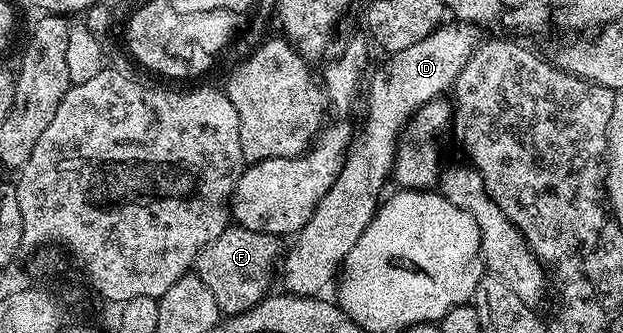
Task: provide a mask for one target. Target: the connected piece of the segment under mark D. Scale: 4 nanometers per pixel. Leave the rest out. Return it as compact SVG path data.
M460 21L453 25L437 26L424 40L387 55L375 72L368 88L364 124L353 135L332 188L318 202L308 224L293 237L294 244L283 257L280 274L282 270L283 289L287 293L306 297L321 295L322 290L333 283L343 259L374 218L380 205L378 195L386 180L391 179L398 139L406 122L419 107L445 95L453 87L470 53L480 45L479 27Z

